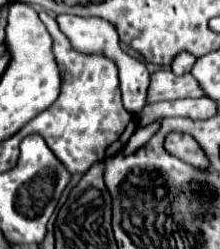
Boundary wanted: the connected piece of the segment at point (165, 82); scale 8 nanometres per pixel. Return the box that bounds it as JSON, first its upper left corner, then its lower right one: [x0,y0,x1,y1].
[147,69,204,103]

